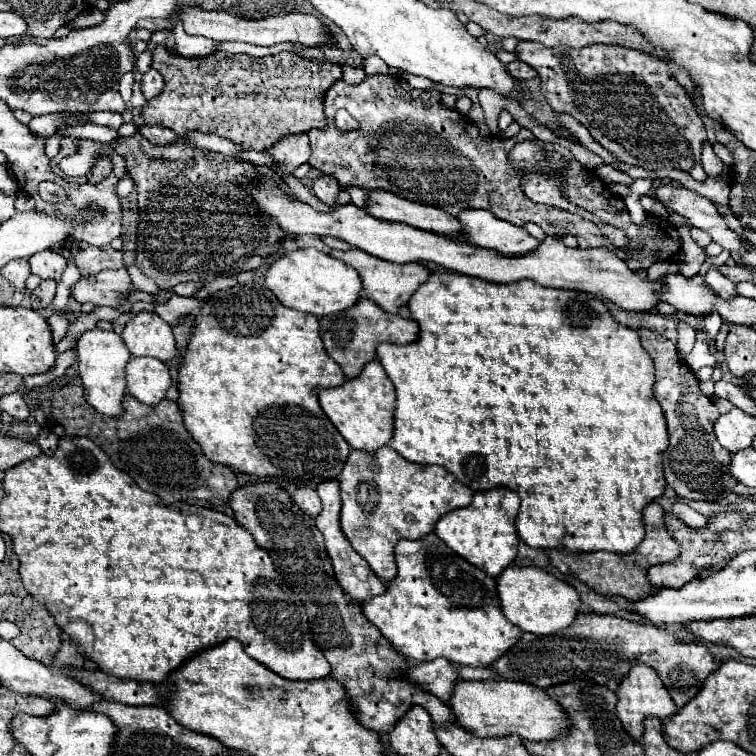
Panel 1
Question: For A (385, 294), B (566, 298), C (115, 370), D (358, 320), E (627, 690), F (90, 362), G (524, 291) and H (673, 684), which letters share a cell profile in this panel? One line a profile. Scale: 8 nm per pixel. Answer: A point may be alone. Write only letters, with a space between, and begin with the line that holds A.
A
B G
C F
D
E
H

